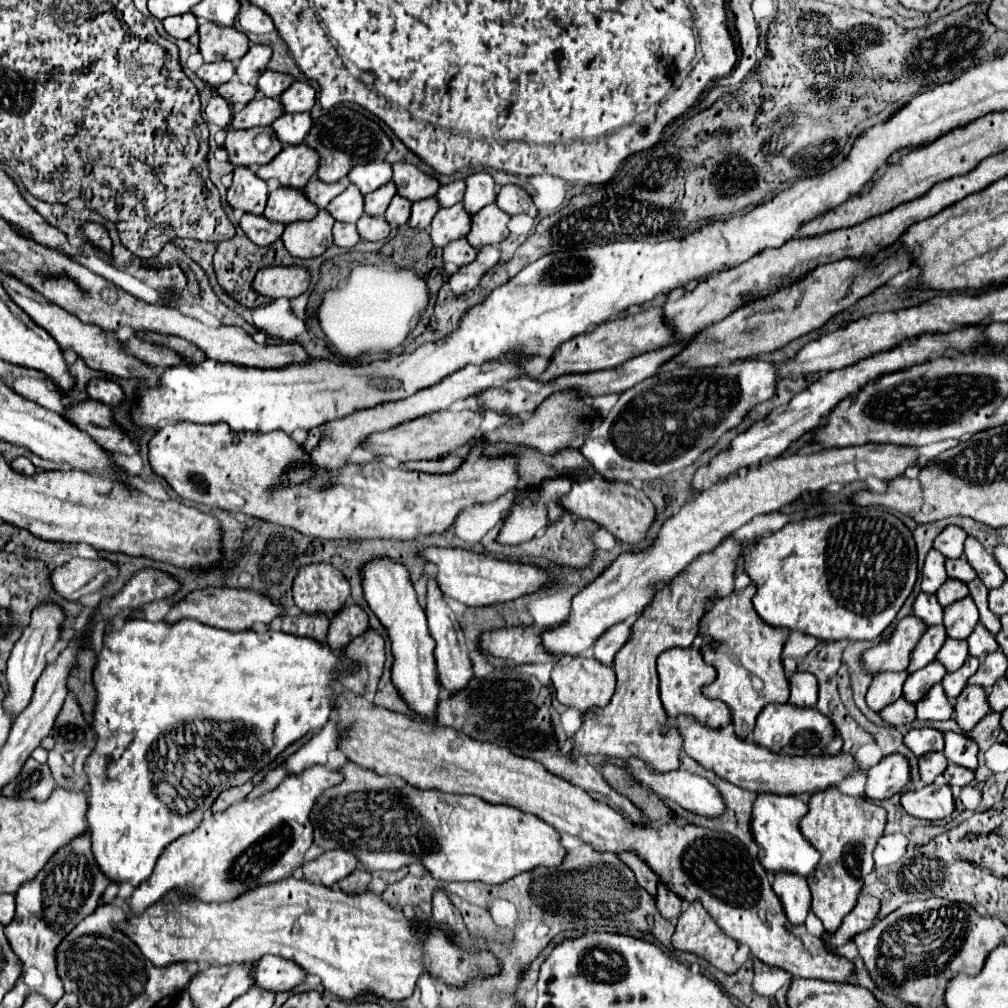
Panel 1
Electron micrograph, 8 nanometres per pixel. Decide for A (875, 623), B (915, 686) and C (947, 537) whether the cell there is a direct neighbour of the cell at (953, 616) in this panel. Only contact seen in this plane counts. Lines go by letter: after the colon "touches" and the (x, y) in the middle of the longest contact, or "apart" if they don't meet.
A: apart
B: apart
C: apart

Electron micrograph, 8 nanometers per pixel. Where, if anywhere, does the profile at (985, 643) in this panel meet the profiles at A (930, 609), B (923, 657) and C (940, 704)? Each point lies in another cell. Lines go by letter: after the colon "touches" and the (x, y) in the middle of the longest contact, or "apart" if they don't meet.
A: apart
B: apart
C: apart

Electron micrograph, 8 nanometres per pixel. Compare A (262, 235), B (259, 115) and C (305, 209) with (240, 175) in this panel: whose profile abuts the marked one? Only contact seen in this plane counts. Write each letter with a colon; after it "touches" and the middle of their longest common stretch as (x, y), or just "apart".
A: touches (250, 213)
B: apart
C: touches (265, 204)

